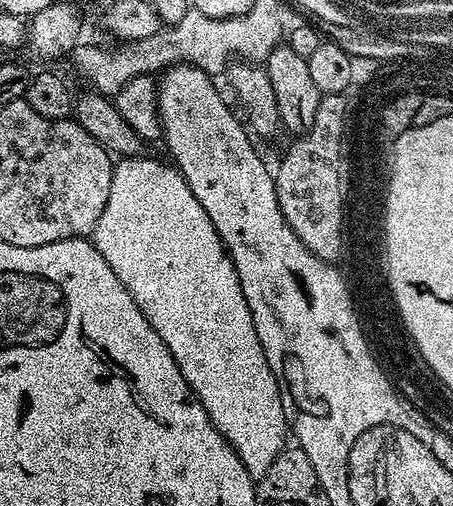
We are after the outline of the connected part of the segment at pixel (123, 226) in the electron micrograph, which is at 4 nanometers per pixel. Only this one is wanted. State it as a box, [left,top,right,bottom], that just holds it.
[93,158,289,478]

